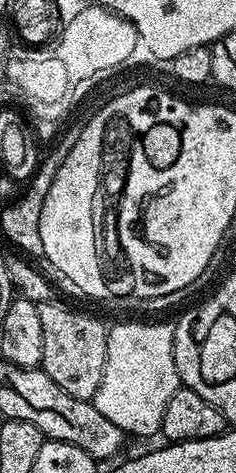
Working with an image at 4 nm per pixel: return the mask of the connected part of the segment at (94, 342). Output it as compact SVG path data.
M57 298L41 301L40 327L44 337L42 351L43 372L60 386L72 398L93 401L96 390L100 386L100 378L104 378L104 362L108 358L108 324L97 320L86 312L77 312Z

